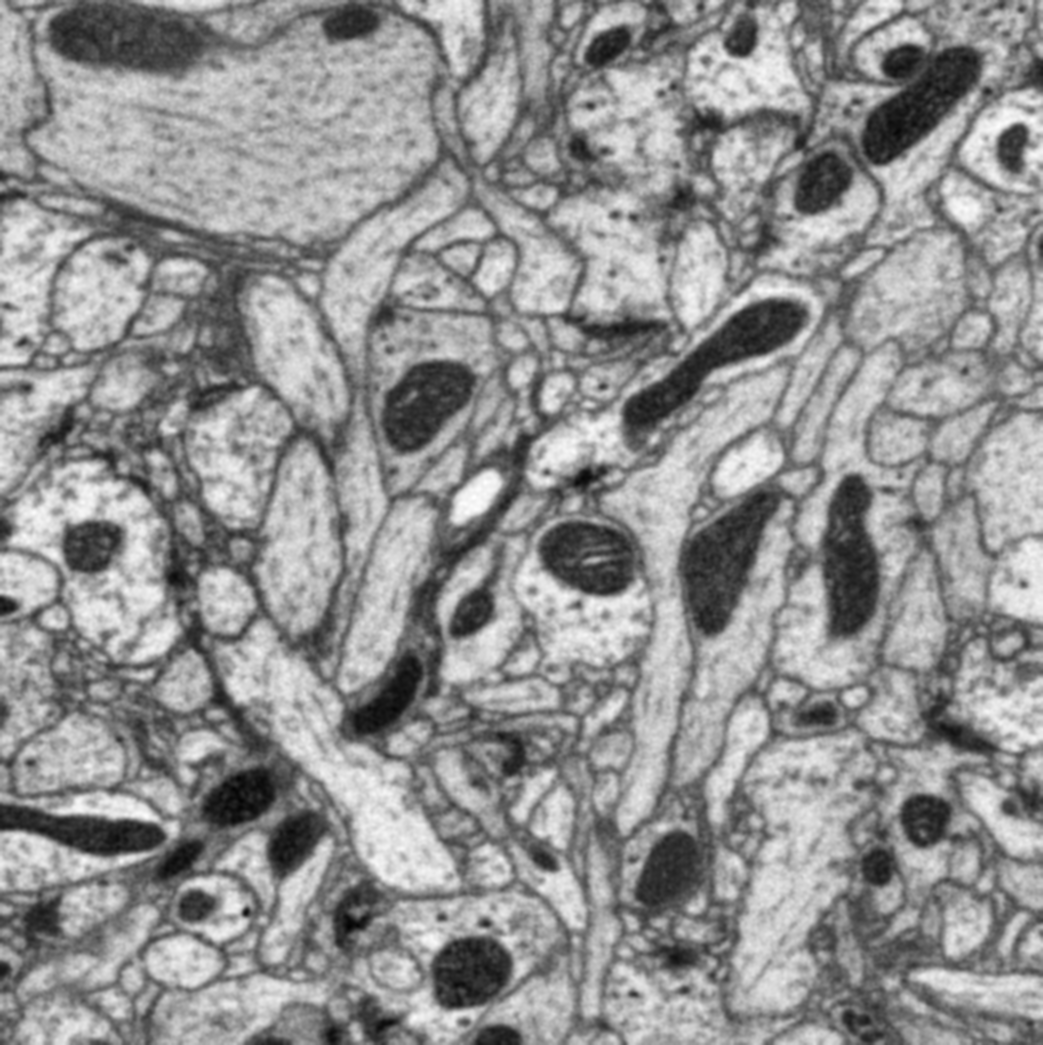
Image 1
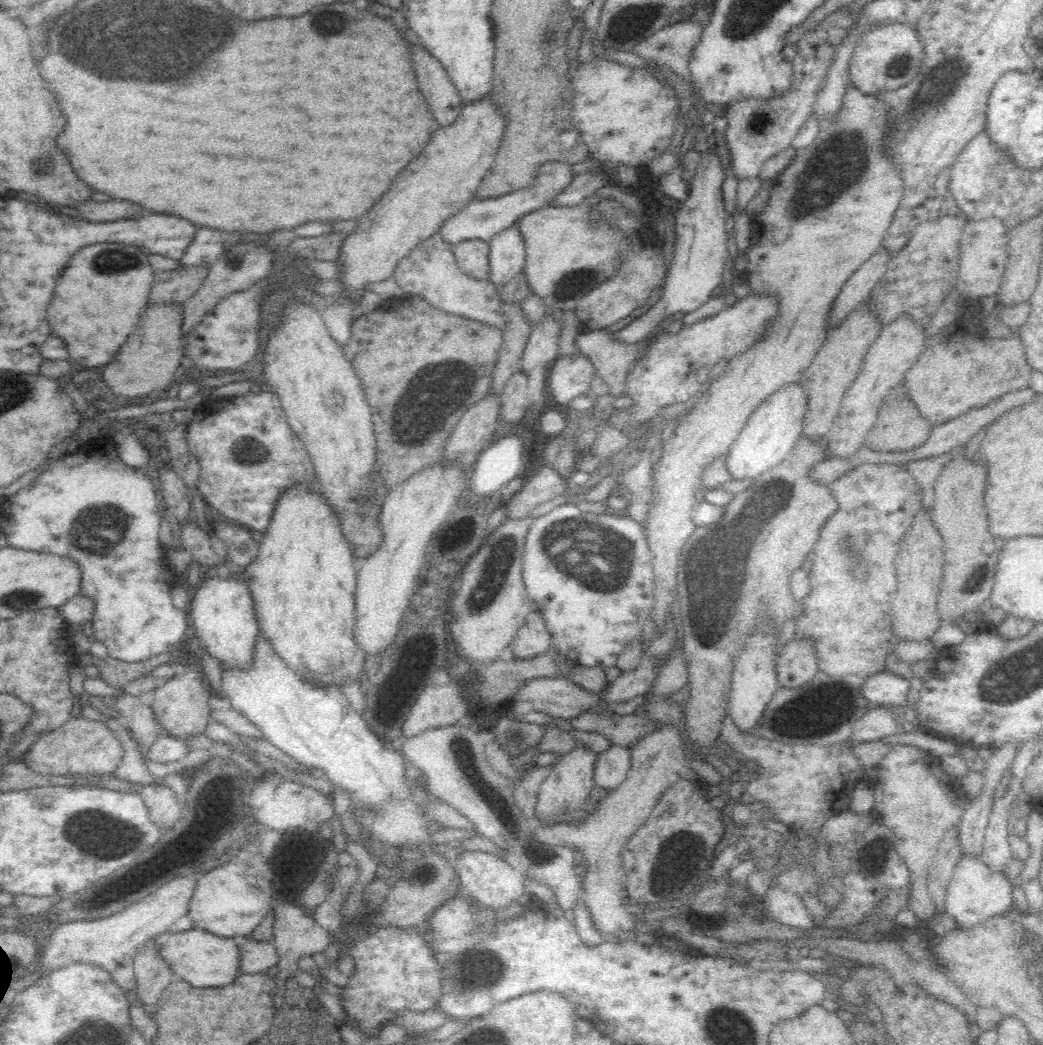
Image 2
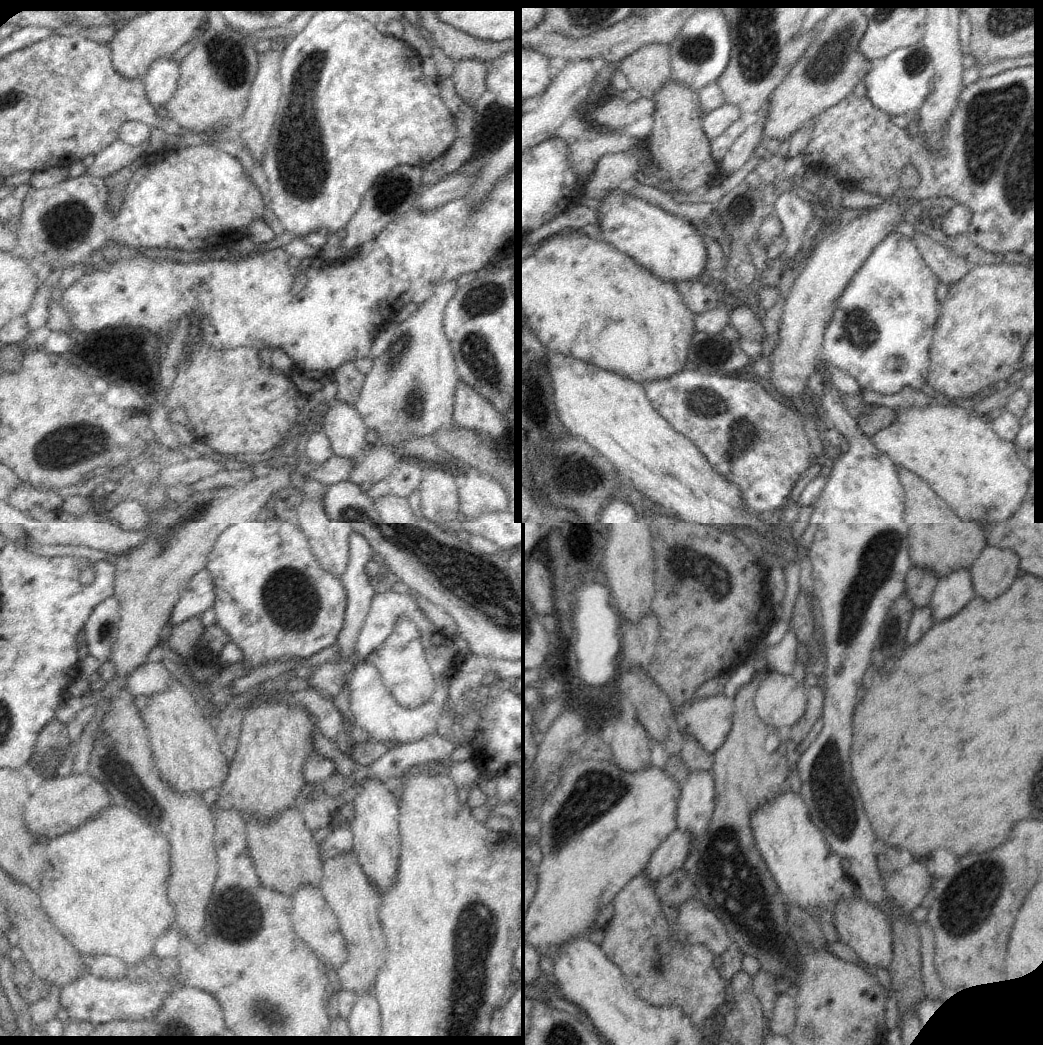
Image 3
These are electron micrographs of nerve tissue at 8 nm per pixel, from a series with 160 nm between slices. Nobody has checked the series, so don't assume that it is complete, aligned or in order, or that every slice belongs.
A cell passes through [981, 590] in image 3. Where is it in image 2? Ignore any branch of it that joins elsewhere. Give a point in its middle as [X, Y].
[105, 212]

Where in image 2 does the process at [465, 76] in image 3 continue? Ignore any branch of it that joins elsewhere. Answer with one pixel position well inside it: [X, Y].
[256, 957]

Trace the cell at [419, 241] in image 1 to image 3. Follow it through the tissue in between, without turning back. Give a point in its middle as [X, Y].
[671, 855]

